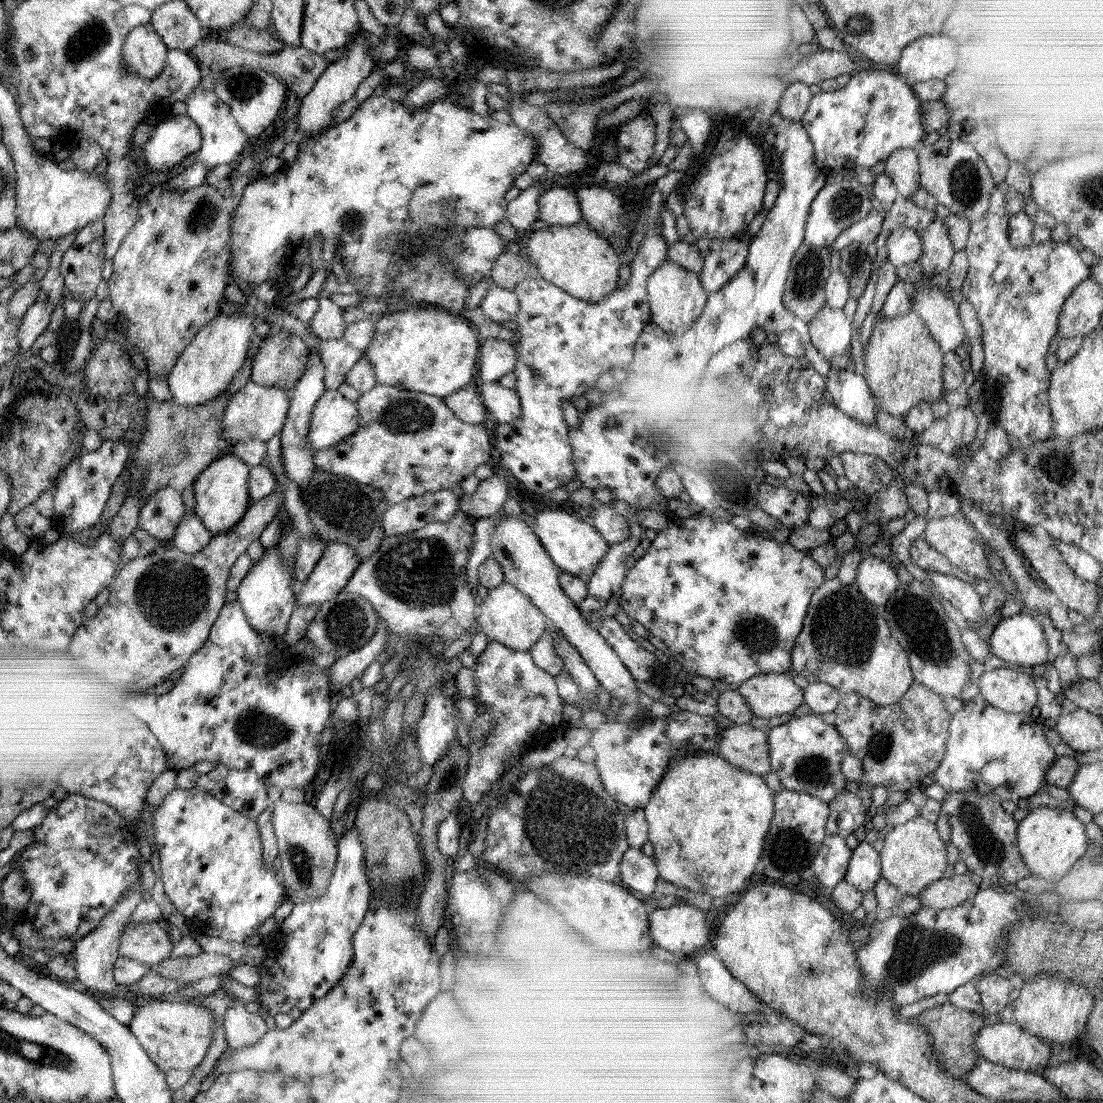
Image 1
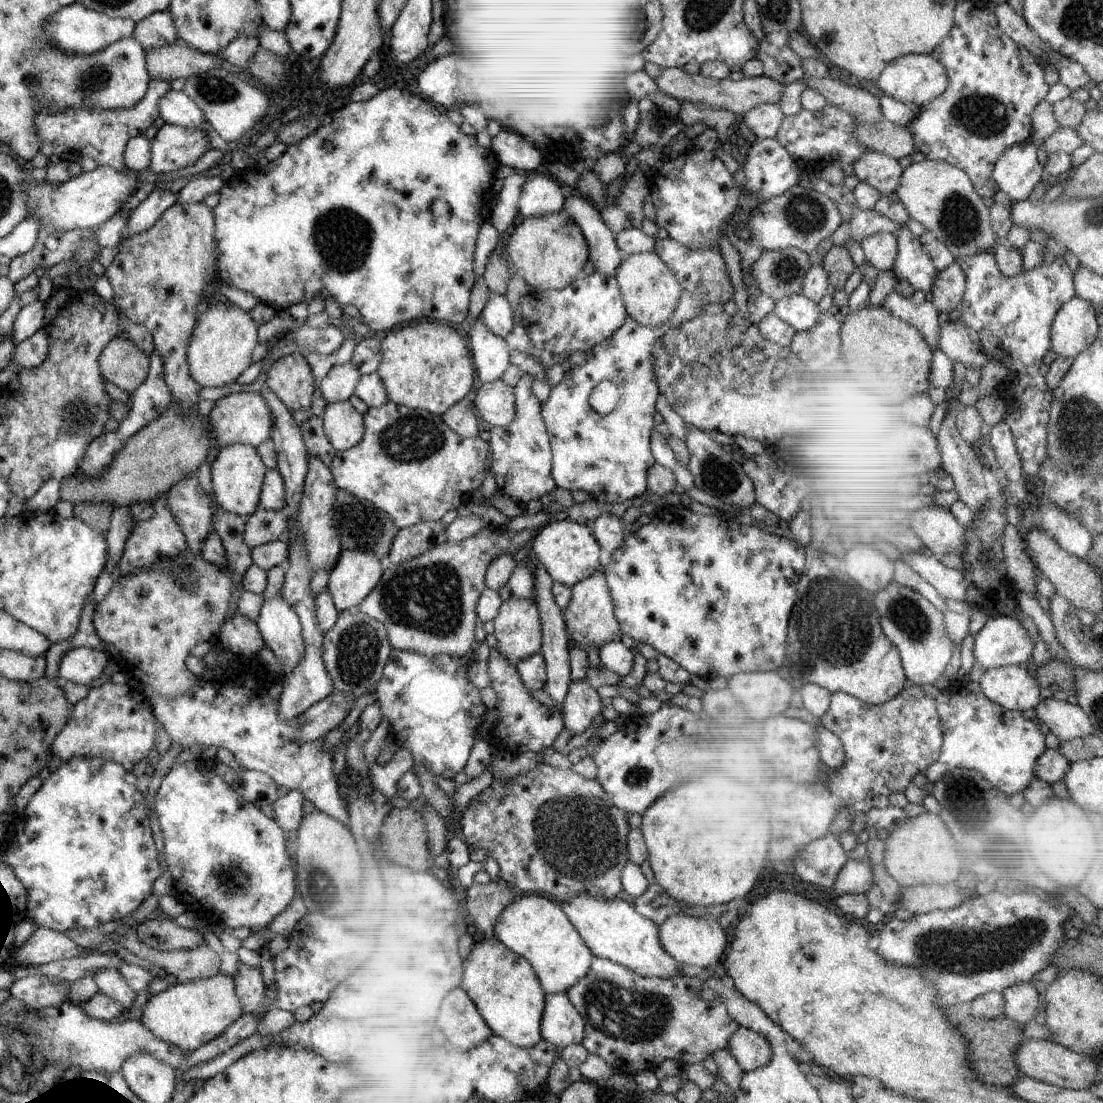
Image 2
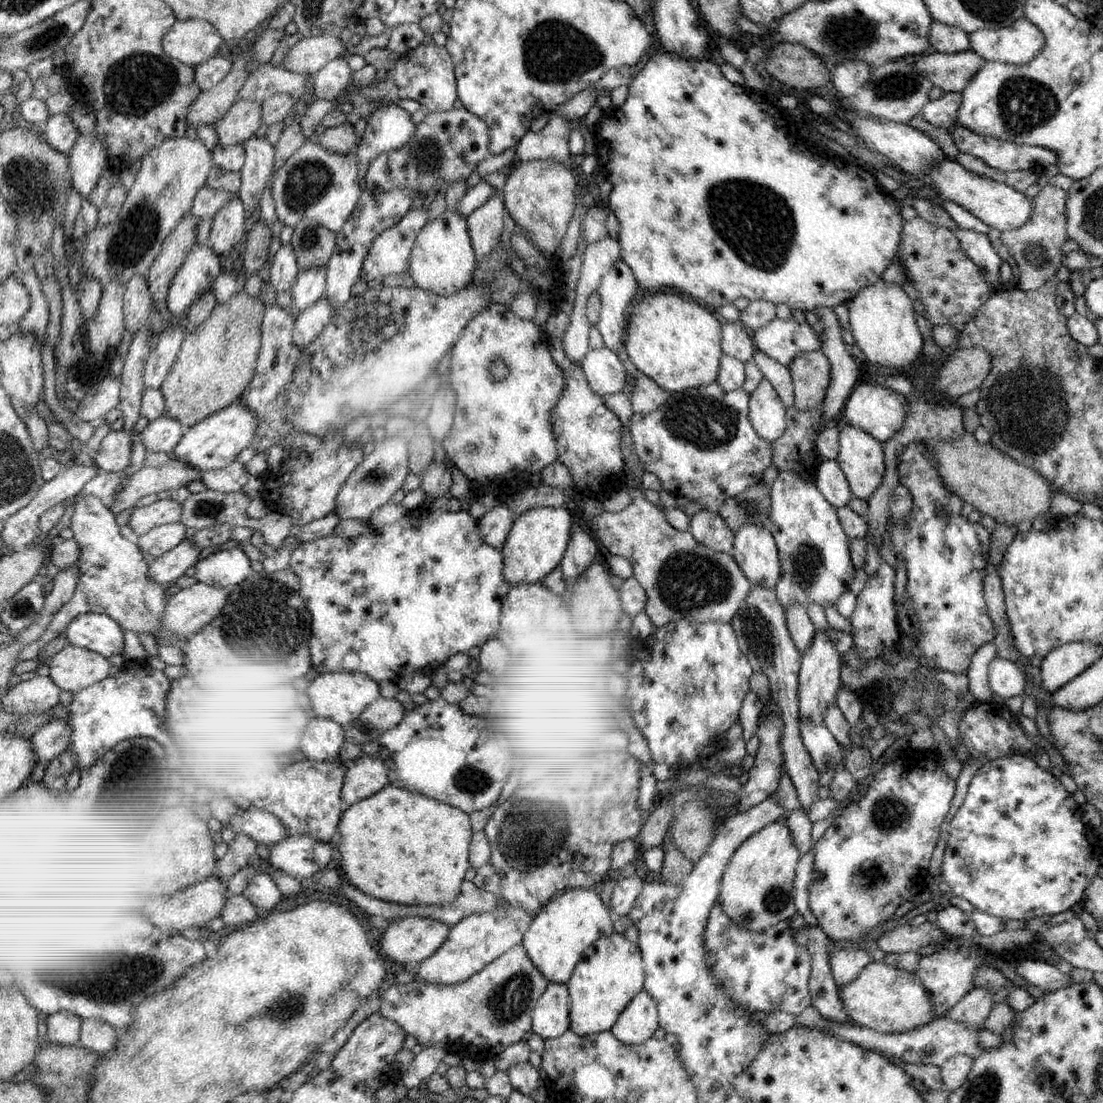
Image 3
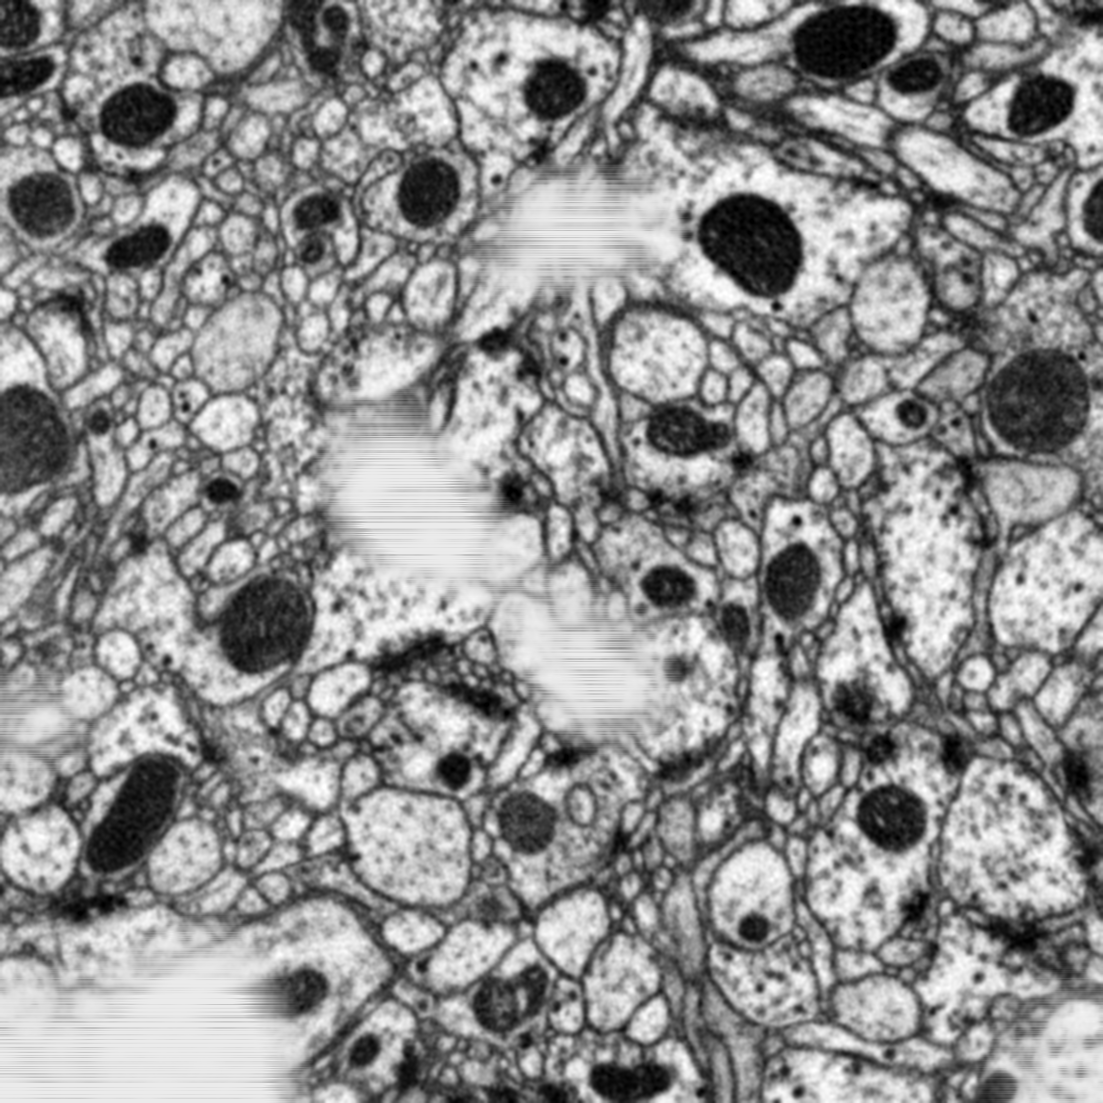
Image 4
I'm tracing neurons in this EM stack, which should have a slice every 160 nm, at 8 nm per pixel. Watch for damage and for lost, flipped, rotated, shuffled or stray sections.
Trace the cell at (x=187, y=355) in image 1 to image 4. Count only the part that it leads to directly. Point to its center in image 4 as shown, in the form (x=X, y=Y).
(x=890, y=306)

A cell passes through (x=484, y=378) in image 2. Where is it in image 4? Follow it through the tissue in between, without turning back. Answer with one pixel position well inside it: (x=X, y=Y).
(x=608, y=296)

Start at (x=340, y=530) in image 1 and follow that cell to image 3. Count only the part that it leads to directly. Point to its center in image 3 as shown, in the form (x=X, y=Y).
(x=751, y=507)

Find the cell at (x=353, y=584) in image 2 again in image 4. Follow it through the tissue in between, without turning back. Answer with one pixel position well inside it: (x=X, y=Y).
(x=736, y=546)

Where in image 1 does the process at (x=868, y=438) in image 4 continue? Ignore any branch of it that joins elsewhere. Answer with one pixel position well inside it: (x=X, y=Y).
(x=222, y=495)

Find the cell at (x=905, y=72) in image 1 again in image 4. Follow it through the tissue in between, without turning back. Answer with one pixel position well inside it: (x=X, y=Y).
(x=186, y=72)

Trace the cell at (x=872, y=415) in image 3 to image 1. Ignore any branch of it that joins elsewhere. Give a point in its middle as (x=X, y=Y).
(x=251, y=413)

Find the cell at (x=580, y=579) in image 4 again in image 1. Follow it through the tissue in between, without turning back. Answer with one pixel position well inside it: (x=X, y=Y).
(x=511, y=619)

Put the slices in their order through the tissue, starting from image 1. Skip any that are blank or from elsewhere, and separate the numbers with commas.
1, 2, 3, 4

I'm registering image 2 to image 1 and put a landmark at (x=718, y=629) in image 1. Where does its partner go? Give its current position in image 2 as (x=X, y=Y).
(x=704, y=622)

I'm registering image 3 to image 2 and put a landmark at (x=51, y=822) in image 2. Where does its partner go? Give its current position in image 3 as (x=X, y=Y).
(x=1051, y=828)

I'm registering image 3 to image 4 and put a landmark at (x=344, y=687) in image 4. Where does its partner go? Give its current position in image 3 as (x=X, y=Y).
(x=352, y=692)

